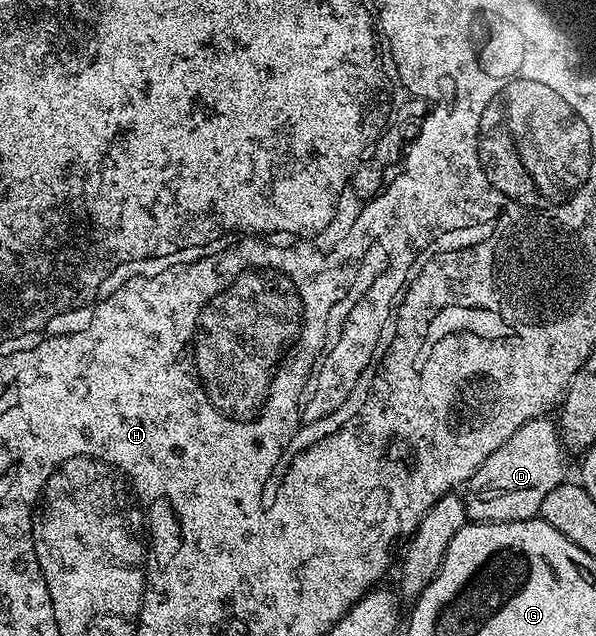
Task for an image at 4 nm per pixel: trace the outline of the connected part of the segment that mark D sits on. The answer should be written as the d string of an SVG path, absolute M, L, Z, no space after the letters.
M550 417L534 418L529 424L521 424L466 482L468 519L471 522L520 522L536 517L541 500L568 477L566 456L558 425Z

